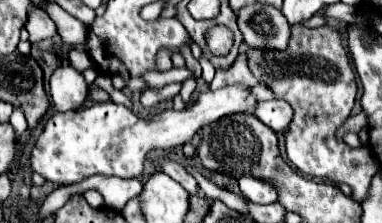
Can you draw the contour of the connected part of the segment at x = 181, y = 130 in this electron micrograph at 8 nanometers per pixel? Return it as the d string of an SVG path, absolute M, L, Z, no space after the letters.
M234 84L214 92L208 90L200 94L190 108L184 108L180 112L164 110L162 114L152 116L150 120L140 120L132 114L130 108L114 102L54 114L32 150L32 170L56 184L76 184L94 174L136 178L142 174L144 158L150 150L182 146L190 142L194 134L202 130L206 124L212 124L232 114L252 114L256 104L258 100L254 98L248 86Z

